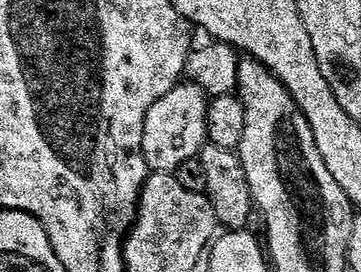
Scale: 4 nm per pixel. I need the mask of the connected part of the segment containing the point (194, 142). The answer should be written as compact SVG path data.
M180 83L167 95L160 98L151 106L150 112L147 113L144 122L143 133L145 138L145 159L151 172L157 174L171 174L188 160L195 159L199 156L202 148L208 141L208 97L200 87L189 83Z

